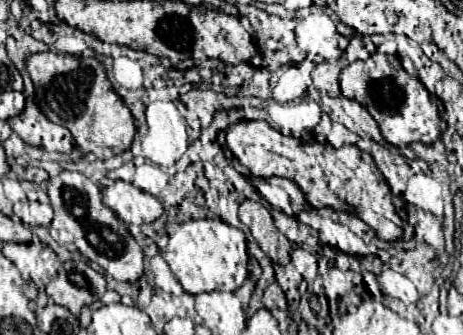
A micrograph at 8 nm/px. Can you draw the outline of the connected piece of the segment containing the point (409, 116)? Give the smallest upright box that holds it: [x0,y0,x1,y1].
[340,53,442,149]

